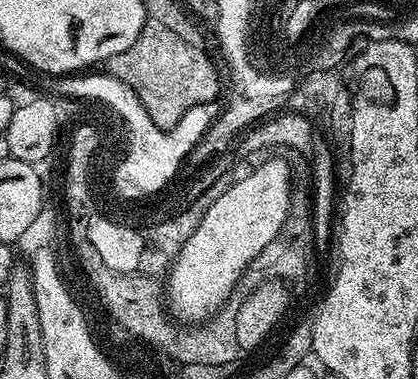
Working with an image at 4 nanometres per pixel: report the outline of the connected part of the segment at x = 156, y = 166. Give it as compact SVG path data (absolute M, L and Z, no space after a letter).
M113 77L113 85L105 85L105 89L101 89L101 93L77 93L73 97L77 101L86 101L89 103L96 103L100 106L105 106L111 103L115 109L119 109L125 119L131 123L135 135L137 135L137 143L135 151L127 157L127 161L121 165L119 175L117 175L117 187L121 193L125 195L143 195L149 191L155 191L159 185L163 185L163 181L171 175L179 157L187 151L187 149L197 146L201 137L206 133L211 124L214 123L222 110L222 104L216 101L208 101L207 103L197 104L191 107L180 120L180 123L174 129L164 130L152 122L151 117L147 113L147 109L139 102L139 97L135 95L131 87L127 87L119 79Z

